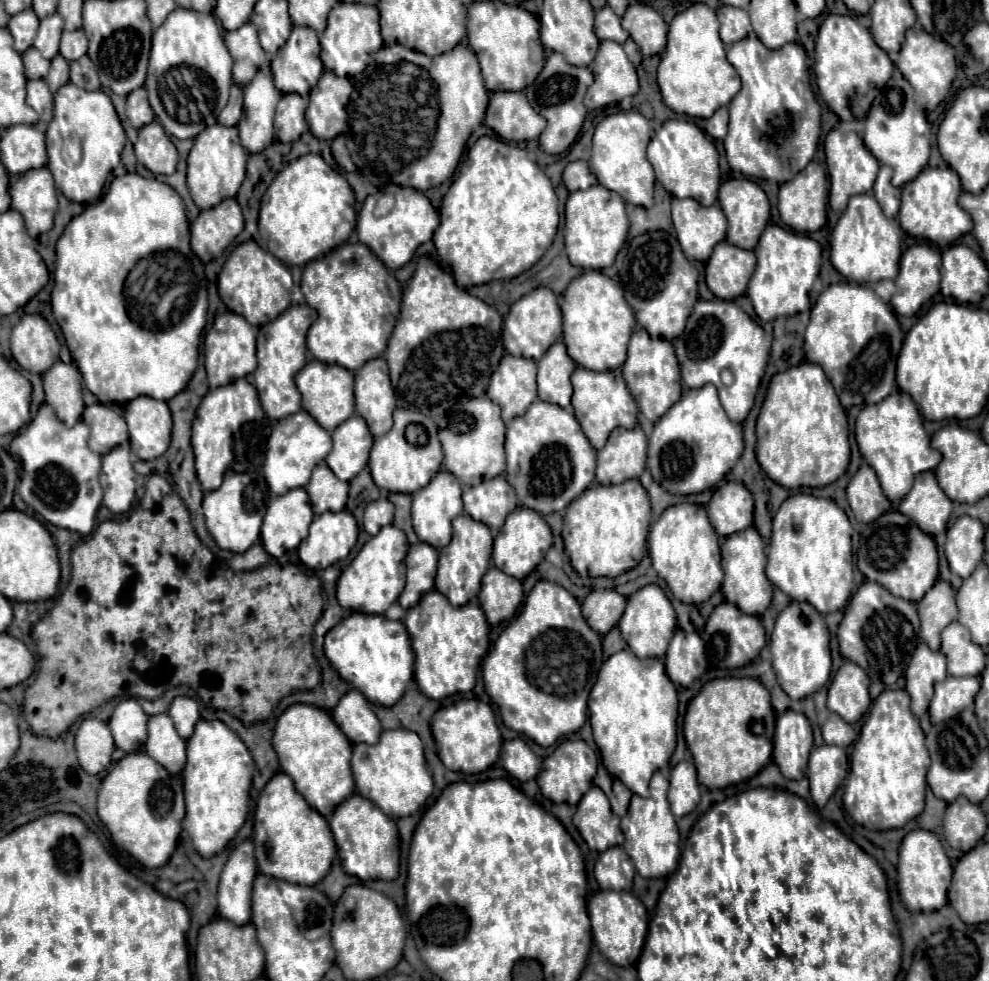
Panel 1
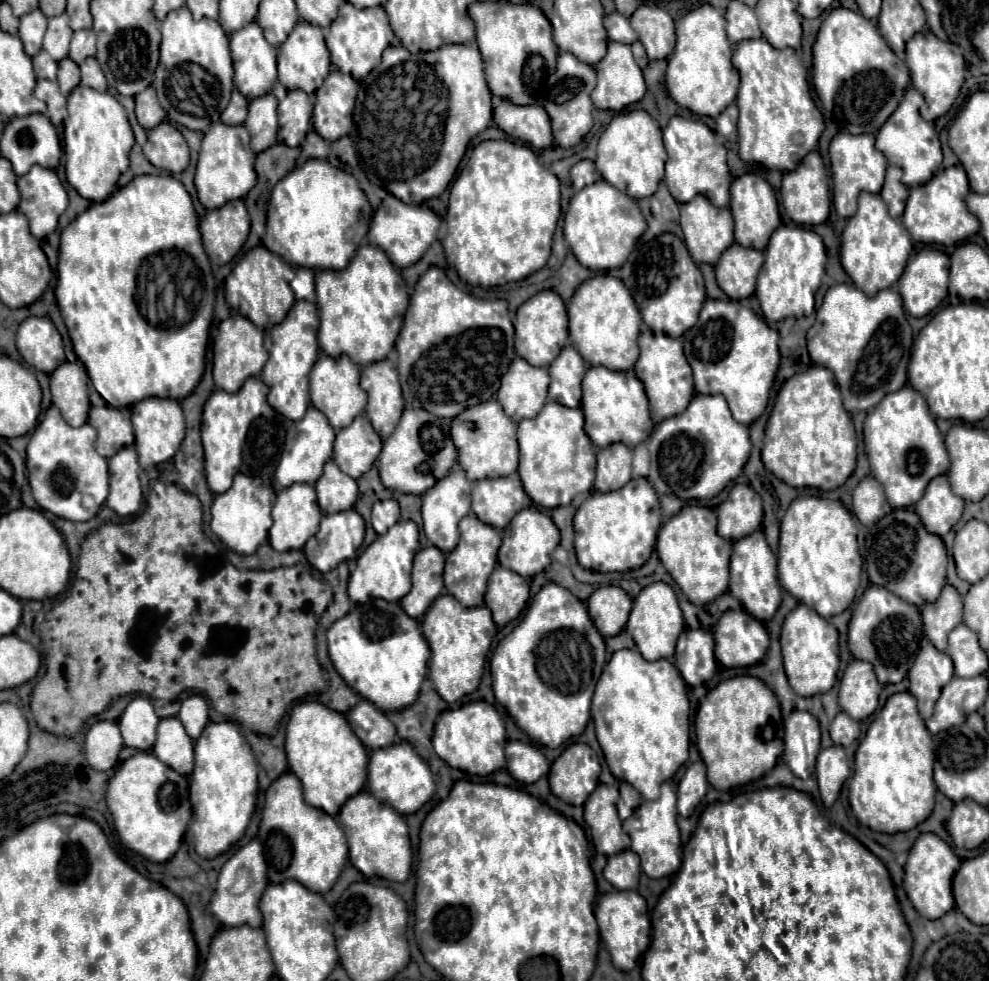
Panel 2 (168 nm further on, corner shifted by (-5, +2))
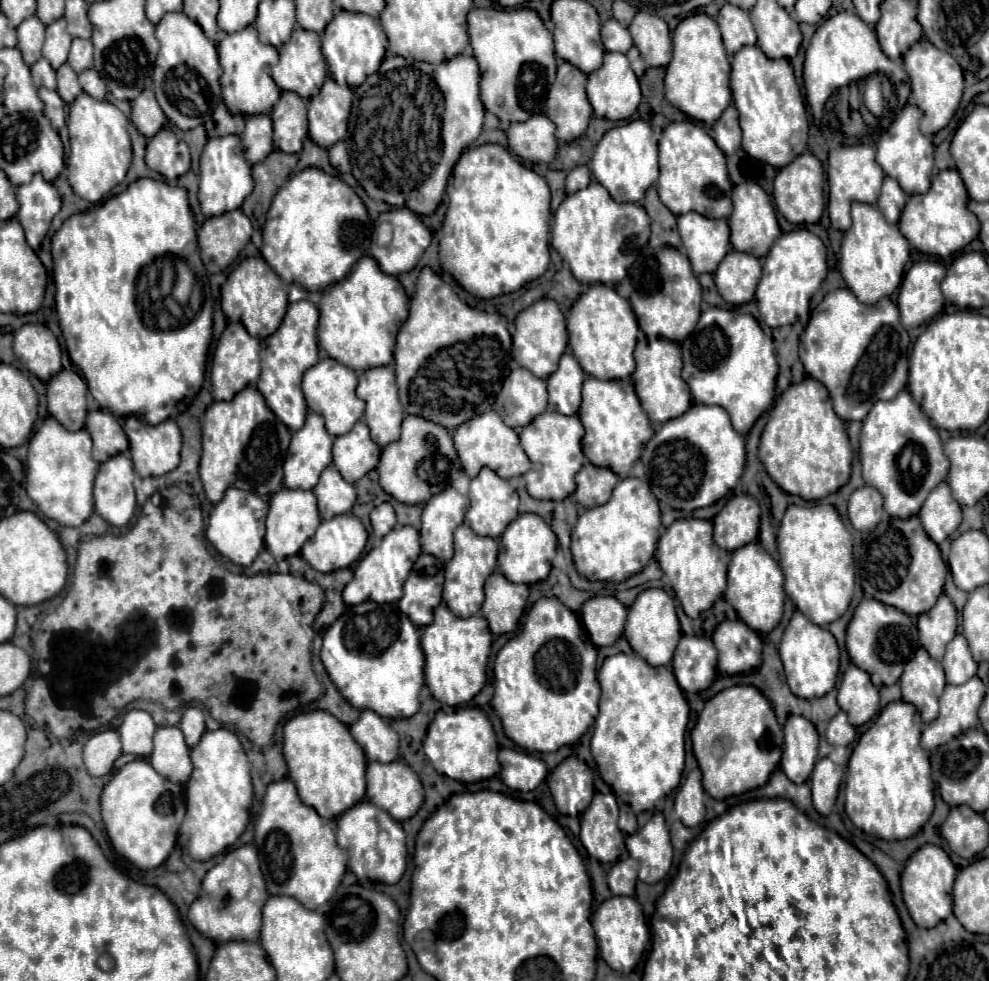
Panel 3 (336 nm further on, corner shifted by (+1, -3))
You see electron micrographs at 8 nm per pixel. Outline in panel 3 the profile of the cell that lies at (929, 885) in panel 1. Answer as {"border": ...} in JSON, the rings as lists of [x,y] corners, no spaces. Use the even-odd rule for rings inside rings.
{"border":[[[937,845],[919,847],[907,861],[901,873],[901,891],[903,901],[919,927],[935,927],[939,921],[945,921],[951,915],[951,889],[957,875],[957,867],[949,859],[949,855]]]}

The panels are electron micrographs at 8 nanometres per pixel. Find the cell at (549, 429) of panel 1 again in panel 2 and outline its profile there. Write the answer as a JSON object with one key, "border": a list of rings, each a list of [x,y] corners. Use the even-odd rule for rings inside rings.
{"border":[[[547,402],[535,418],[519,422],[517,440],[521,450],[519,478],[537,506],[565,506],[573,496],[593,488],[595,448],[583,432],[581,408],[571,410],[567,406],[559,406],[559,402]]]}

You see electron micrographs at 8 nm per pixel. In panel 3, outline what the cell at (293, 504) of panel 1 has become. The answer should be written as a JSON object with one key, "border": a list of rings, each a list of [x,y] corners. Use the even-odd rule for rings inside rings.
{"border":[[[281,489],[275,495],[271,495],[269,513],[265,521],[265,549],[275,557],[275,561],[283,561],[285,557],[297,555],[299,549],[307,539],[315,535],[315,529],[319,527],[319,511],[317,511],[317,499],[313,491],[301,491],[301,489]]]}

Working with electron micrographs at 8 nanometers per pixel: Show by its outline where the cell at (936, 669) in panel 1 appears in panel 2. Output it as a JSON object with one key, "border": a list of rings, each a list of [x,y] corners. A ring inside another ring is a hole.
{"border":[[[929,640],[921,642],[915,664],[909,670],[909,692],[917,698],[919,714],[929,718],[939,700],[941,688],[953,678],[953,660],[949,654],[935,650]]]}

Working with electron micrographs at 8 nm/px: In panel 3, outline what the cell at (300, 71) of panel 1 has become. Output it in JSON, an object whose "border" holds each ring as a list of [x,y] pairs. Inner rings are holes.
{"border":[[[295,27],[289,43],[285,43],[285,47],[279,49],[279,63],[273,67],[271,71],[273,81],[283,89],[283,91],[293,91],[297,95],[301,95],[301,99],[311,99],[313,95],[317,95],[317,91],[321,89],[321,83],[327,77],[327,67],[325,67],[325,59],[321,55],[321,39],[317,33],[313,31],[305,31],[303,27]]]}

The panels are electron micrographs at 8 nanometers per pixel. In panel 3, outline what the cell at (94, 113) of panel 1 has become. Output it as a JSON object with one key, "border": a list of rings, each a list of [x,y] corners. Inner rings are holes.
{"border":[[[81,93],[69,105],[67,127],[71,137],[71,151],[67,157],[67,179],[81,199],[89,203],[99,203],[115,185],[125,179],[131,163],[131,141],[127,133],[127,123],[127,117],[113,103],[97,101],[85,93]]]}

